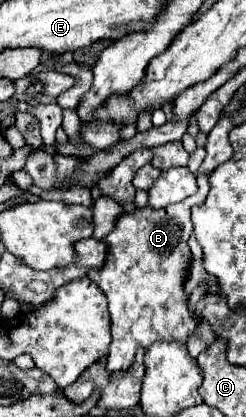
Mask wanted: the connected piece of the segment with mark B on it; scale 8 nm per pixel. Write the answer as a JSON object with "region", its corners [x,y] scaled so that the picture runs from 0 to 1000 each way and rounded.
{"region":[[[809,420],[809,453],[793,468],[760,472],[752,482],[695,492],[687,501],[622,501],[622,496],[581,496],[549,501],[541,511],[492,511],[467,530],[459,554],[419,573],[435,583],[435,621],[419,640],[362,645],[354,664],[378,669],[411,698],[443,717],[443,751],[451,751],[451,827],[443,827],[443,856],[435,856],[435,885],[459,890],[508,890],[541,871],[557,832],[606,832],[622,818],[646,813],[720,813],[720,818],[760,818],[768,803],[793,794],[793,765],[768,751],[768,712],[752,703],[752,664],[768,664],[768,640],[776,640],[776,602],[768,602],[768,564],[785,554],[776,535],[776,496],[817,492],[850,463],[850,424]]]}

